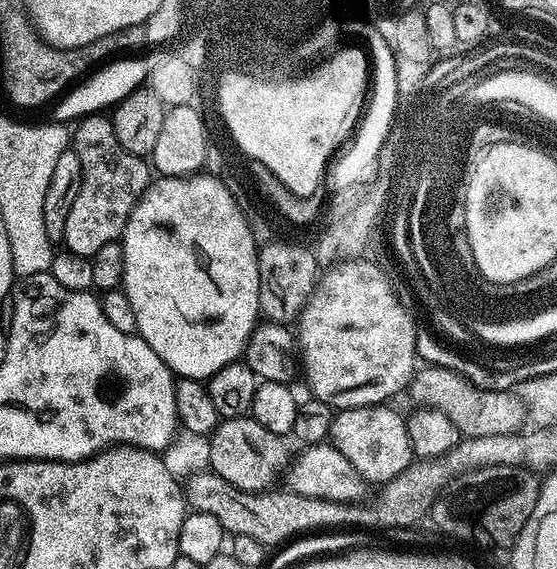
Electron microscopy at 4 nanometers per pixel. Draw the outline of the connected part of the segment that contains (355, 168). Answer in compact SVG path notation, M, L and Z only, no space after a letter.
M369 26L362 39L367 47L371 65L367 103L363 108L362 118L359 119L359 125L355 128L351 142L337 156L326 179L330 187L332 185L338 191L345 189L342 192L351 190L361 183L366 183L373 177L381 149L393 125L394 115L398 107L398 62L395 60L391 45L382 35L377 33L373 26Z

